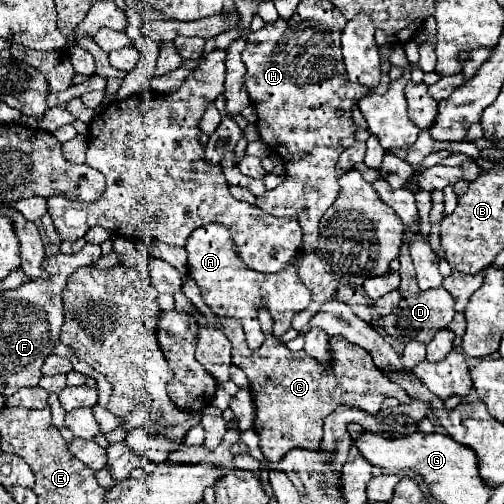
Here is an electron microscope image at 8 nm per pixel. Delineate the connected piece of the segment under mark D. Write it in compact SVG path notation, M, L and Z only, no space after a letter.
M411 224L411 226L405 226L405 234L403 234L403 244L401 244L401 252L399 252L399 262L401 262L401 268L399 268L399 274L401 274L401 284L405 284L402 288L399 288L401 300L399 308L385 316L385 332L397 340L401 340L401 344L409 344L411 340L417 340L417 342L423 342L423 344L429 344L433 340L433 336L445 328L449 324L449 320L453 320L453 296L439 288L435 292L425 292L417 286L417 280L415 280L415 268L413 268L413 262L411 262L411 256L409 256L409 244L415 240L415 236L419 234L419 224Z

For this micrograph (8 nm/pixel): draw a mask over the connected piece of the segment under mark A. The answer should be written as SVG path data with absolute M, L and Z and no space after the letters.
M207 224L193 230L185 244L185 250L189 254L189 276L197 282L205 304L217 316L237 318L243 324L243 330L247 334L247 346L251 350L257 350L265 340L265 332L261 330L257 320L259 308L269 310L273 318L273 336L281 338L289 330L291 318L309 306L309 290L297 280L295 268L283 268L277 274L261 274L245 268L237 252L233 252L233 240L229 240L229 232L225 232L221 224Z

